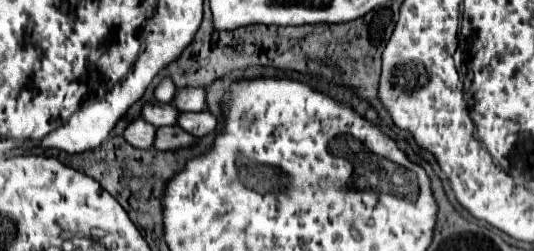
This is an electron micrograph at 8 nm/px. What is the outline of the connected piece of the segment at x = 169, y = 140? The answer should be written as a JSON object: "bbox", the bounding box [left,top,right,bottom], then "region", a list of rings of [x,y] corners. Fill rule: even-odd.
{"bbox":[156,125,198,151],"region":[[[178,125],[174,127],[160,127],[156,133],[156,149],[162,151],[176,151],[176,149],[186,149],[196,145],[198,139],[192,137],[190,133],[186,133],[184,129],[180,129]]]}

